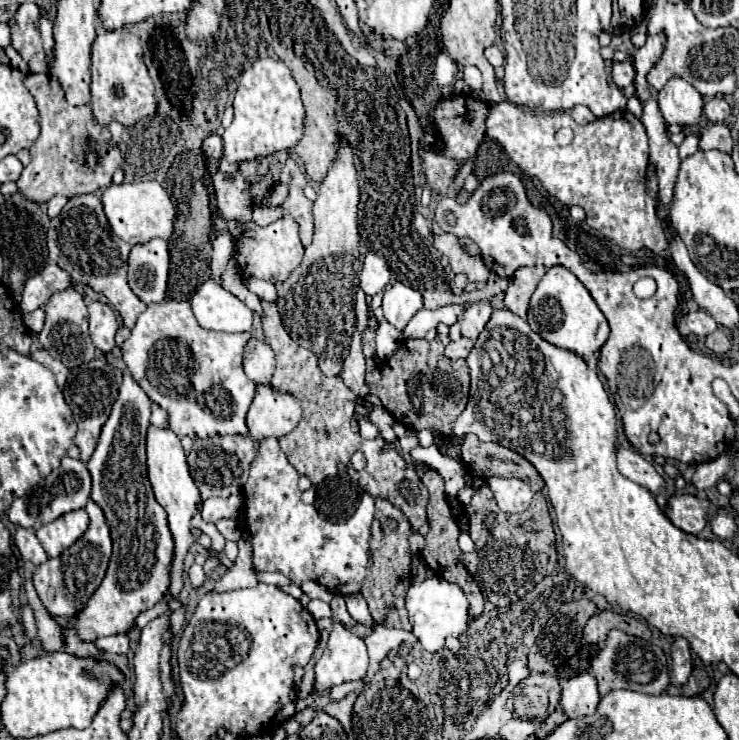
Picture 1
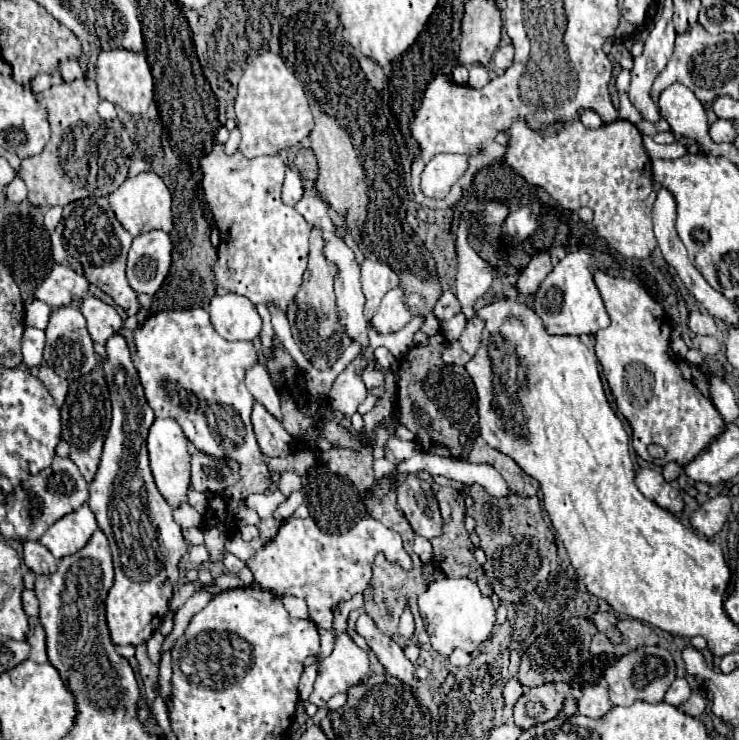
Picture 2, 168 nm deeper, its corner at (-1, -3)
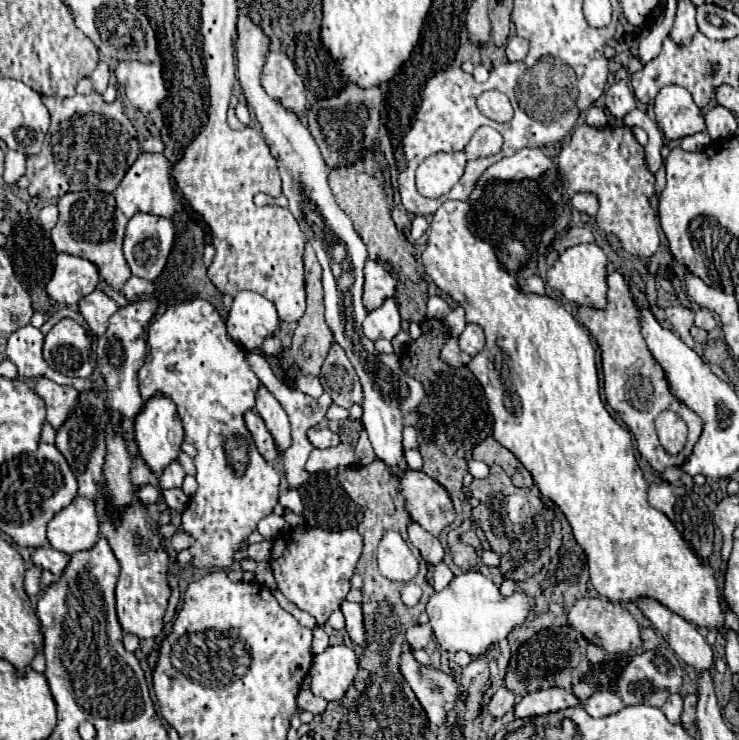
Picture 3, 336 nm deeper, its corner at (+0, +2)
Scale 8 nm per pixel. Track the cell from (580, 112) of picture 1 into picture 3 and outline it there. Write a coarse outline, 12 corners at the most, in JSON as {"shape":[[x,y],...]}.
{"shape":[[590,107],[586,123],[590,127],[606,127],[604,109]]}

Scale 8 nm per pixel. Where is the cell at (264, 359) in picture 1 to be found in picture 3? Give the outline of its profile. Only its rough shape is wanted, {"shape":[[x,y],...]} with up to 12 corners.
{"shape":[[264,385],[254,409],[266,423],[278,453],[292,445],[290,421]]}

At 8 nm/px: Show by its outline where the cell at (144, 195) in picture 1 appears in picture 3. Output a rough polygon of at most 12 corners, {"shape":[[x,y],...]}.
{"shape":[[140,153],[114,189],[118,209],[172,217],[170,161]]}

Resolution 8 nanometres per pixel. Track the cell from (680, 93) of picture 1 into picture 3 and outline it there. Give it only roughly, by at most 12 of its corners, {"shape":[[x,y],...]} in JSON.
{"shape":[[678,85],[660,89],[656,123],[676,141],[706,129],[692,95]]}

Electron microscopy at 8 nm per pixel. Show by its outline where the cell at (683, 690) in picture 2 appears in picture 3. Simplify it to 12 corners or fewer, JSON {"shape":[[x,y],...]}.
{"shape":[[670,695],[662,707],[670,723],[680,723],[682,697]]}

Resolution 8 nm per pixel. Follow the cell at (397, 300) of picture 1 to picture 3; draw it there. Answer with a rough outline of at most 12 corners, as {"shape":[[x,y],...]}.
{"shape":[[394,299],[370,311],[362,331],[370,341],[392,339],[400,331]]}

